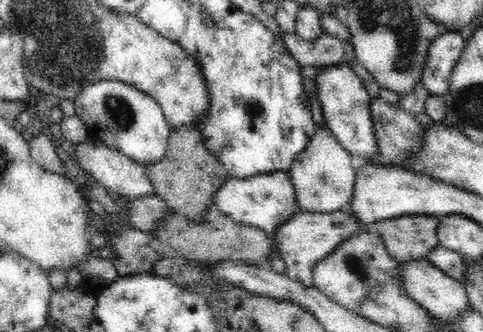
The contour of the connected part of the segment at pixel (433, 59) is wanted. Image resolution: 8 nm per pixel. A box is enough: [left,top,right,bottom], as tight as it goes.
[420,32,466,96]

